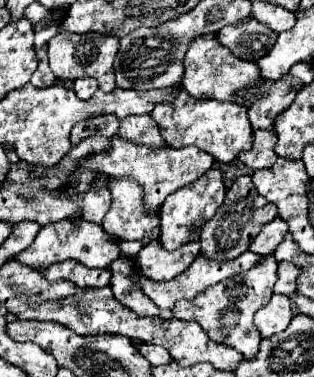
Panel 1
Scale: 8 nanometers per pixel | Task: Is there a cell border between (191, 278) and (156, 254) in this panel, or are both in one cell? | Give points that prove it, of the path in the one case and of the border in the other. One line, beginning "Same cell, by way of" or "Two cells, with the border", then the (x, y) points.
Two cells, with the border (138, 271), (146, 279), (168, 282), (181, 275), (186, 269), (189, 269), (194, 259), (201, 254)

